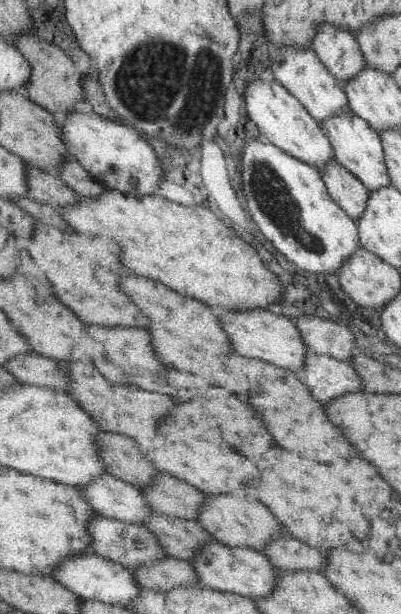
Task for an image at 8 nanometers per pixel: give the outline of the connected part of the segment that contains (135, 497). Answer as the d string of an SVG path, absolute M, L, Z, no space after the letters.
M106 472L102 476L98 476L94 481L91 481L88 485L76 487L76 489L83 493L86 501L89 501L90 505L93 505L98 515L106 516L110 519L138 524L149 519L154 512L137 486Z

